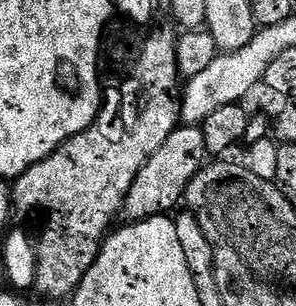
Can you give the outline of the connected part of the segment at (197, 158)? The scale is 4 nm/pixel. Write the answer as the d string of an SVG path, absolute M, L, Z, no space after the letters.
M179 125L178 129L168 136L168 140L160 144L160 148L147 160L144 168L140 168L126 202L122 205L121 221L126 224L142 222L146 218L157 218L170 212L177 202L181 203L185 199L188 184L207 162L202 127Z

